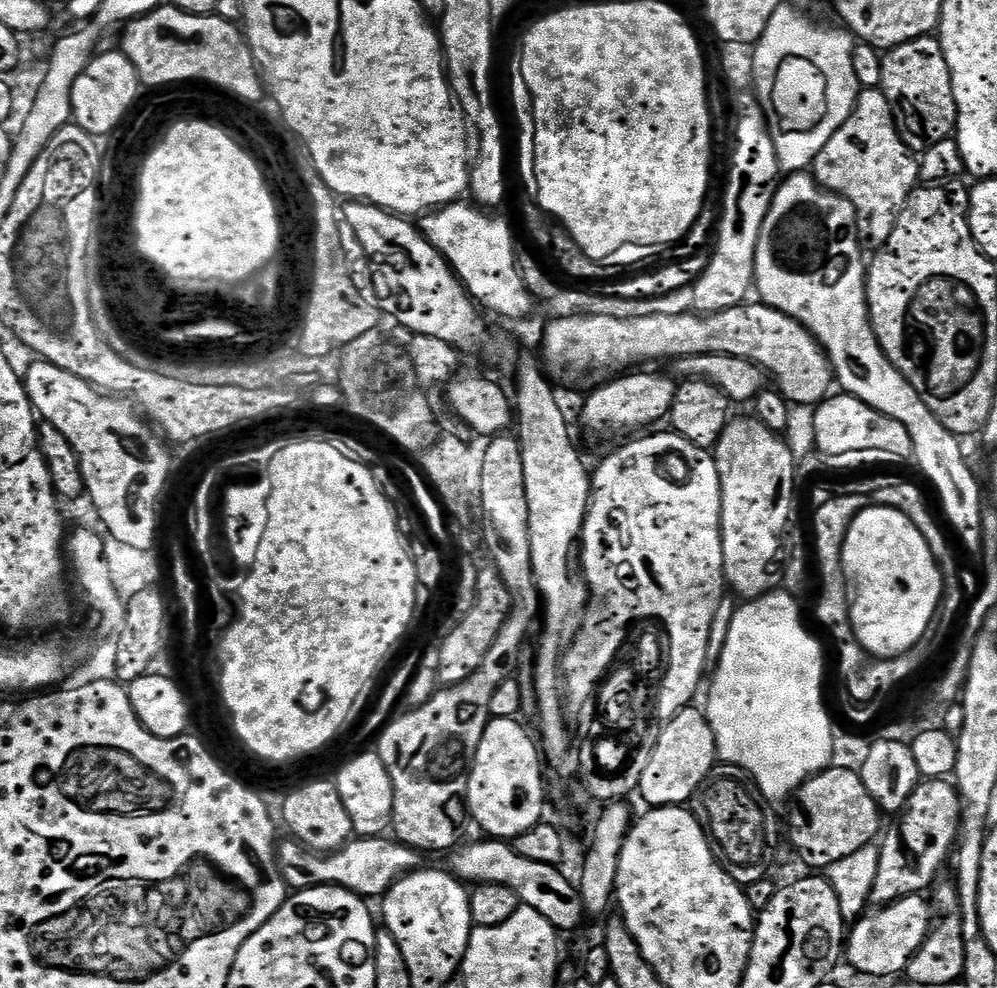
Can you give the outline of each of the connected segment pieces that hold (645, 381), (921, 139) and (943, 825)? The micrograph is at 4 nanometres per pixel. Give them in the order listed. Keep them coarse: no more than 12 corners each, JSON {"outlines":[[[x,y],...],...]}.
{"outlines":[[[620,374],[585,398],[590,435],[663,421],[677,381]],[[935,35],[889,48],[879,89],[913,150],[956,131]],[[917,784],[883,833],[873,905],[927,893],[957,847],[960,793]]]}

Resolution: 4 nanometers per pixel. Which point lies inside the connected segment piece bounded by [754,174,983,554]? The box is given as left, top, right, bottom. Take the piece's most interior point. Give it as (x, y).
(810, 265)

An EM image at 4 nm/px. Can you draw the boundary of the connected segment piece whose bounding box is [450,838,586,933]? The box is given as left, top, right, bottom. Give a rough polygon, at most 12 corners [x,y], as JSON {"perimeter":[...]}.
{"perimeter":[[499,838],[465,843],[451,871],[514,890],[561,933],[586,920],[579,887]]}

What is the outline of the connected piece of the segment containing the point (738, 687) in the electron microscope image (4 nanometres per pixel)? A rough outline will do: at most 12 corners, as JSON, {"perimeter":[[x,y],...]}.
{"perimeter":[[783,590],[707,685],[717,757],[765,801],[832,762],[824,652]]}

